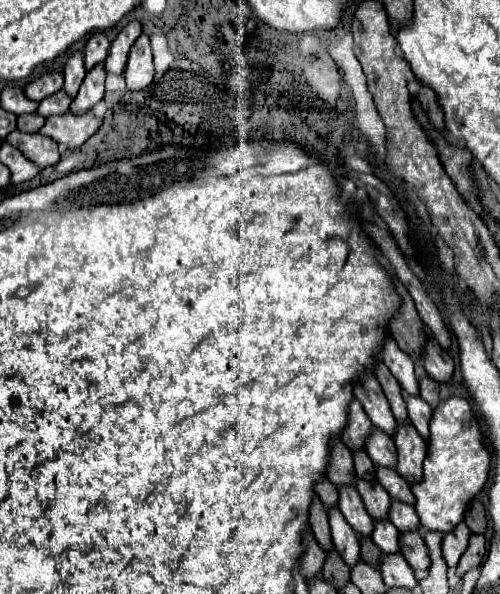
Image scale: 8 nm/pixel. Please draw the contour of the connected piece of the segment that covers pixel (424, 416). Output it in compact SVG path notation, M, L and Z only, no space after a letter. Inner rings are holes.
M404 393L404 399L406 399L406 405L408 405L408 415L410 415L410 421L412 425L416 427L416 431L428 439L430 435L430 429L428 429L428 423L430 423L430 415L432 415L432 407L428 403L424 403L420 397L412 397L408 393Z

